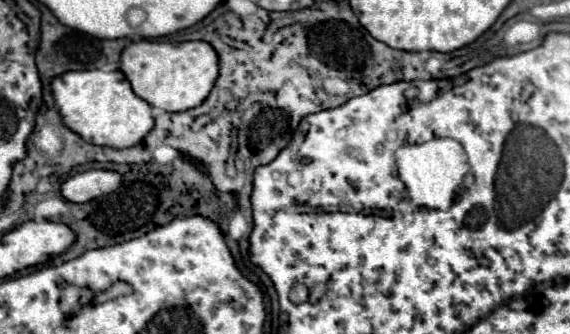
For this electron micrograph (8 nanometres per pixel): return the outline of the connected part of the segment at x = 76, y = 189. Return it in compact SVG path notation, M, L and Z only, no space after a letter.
M85 170L61 184L61 194L69 202L89 202L113 192L121 184L121 176L113 170Z

